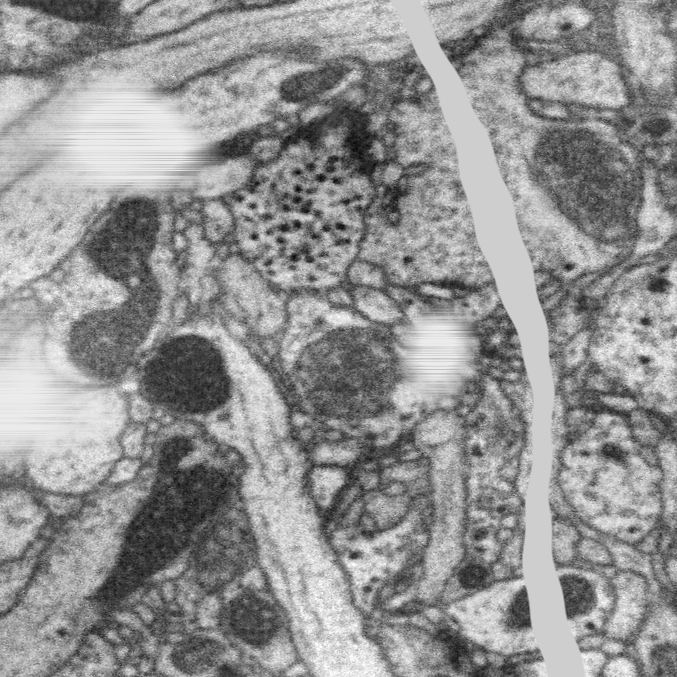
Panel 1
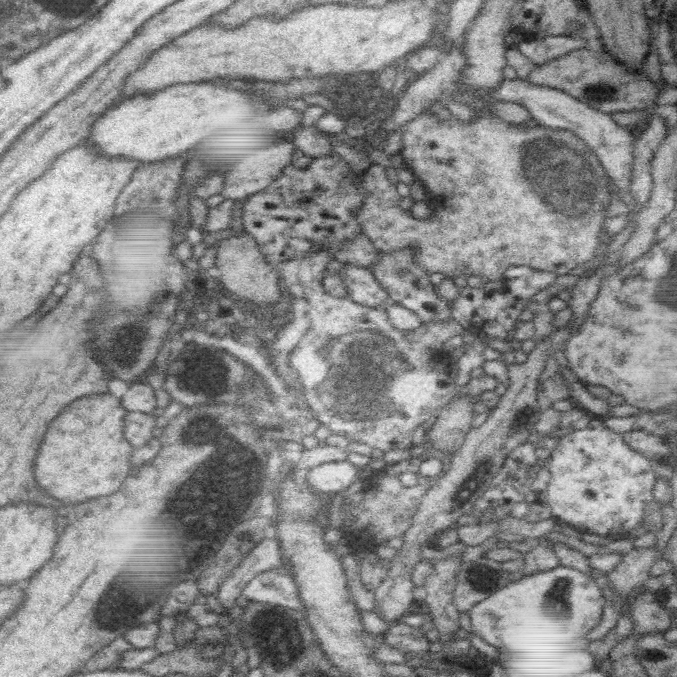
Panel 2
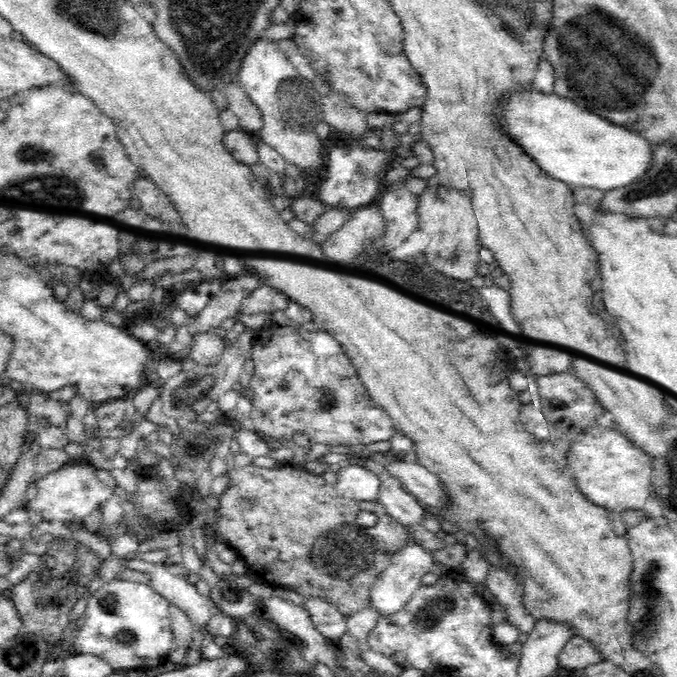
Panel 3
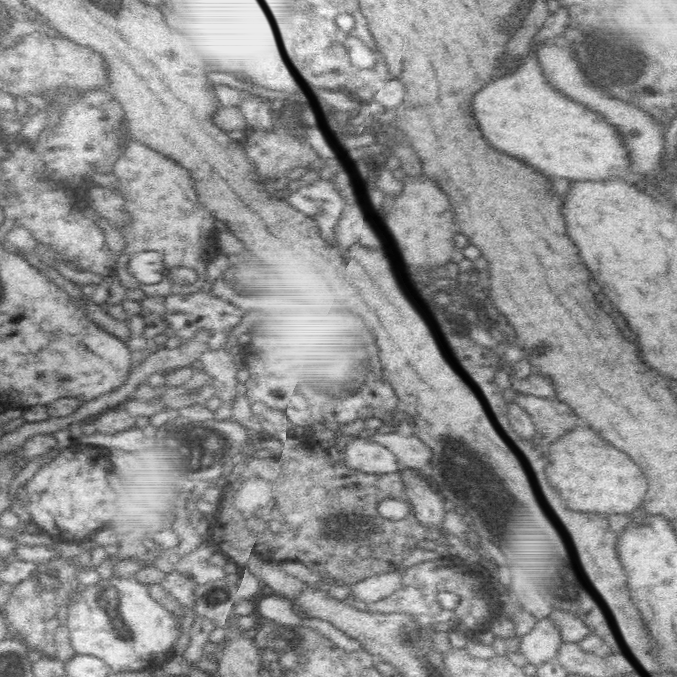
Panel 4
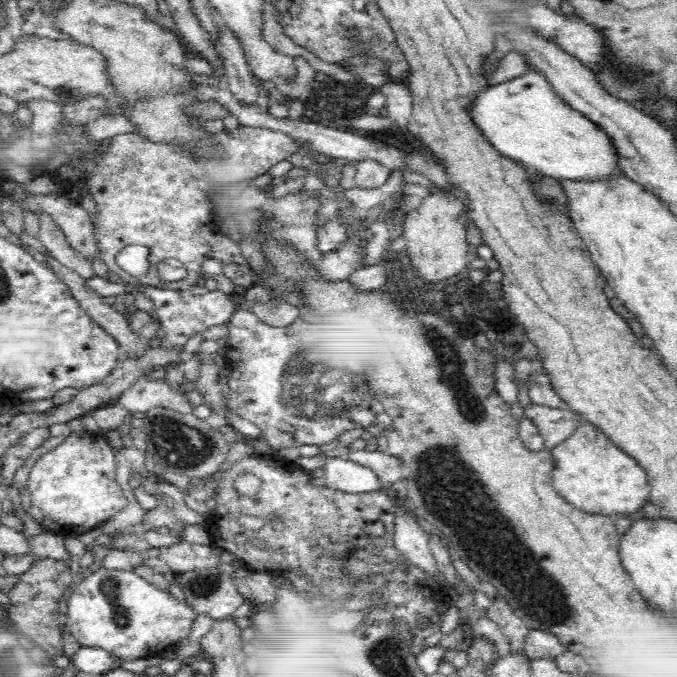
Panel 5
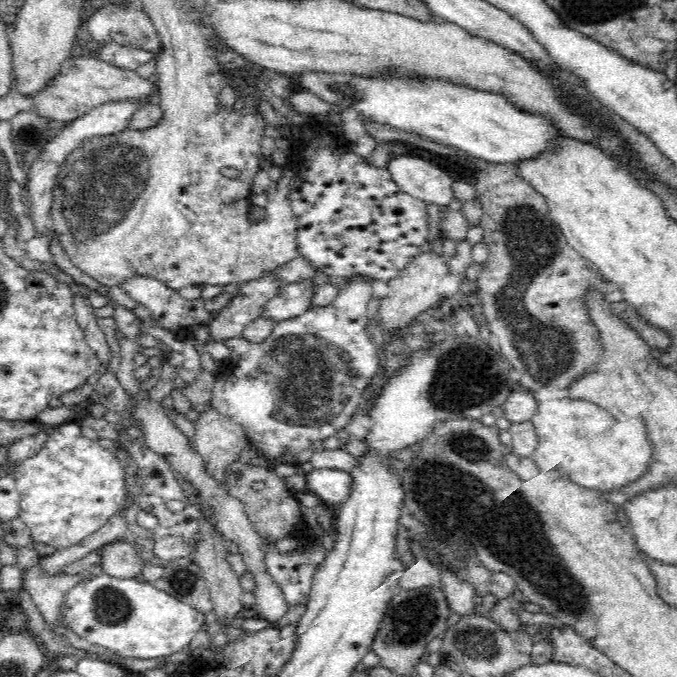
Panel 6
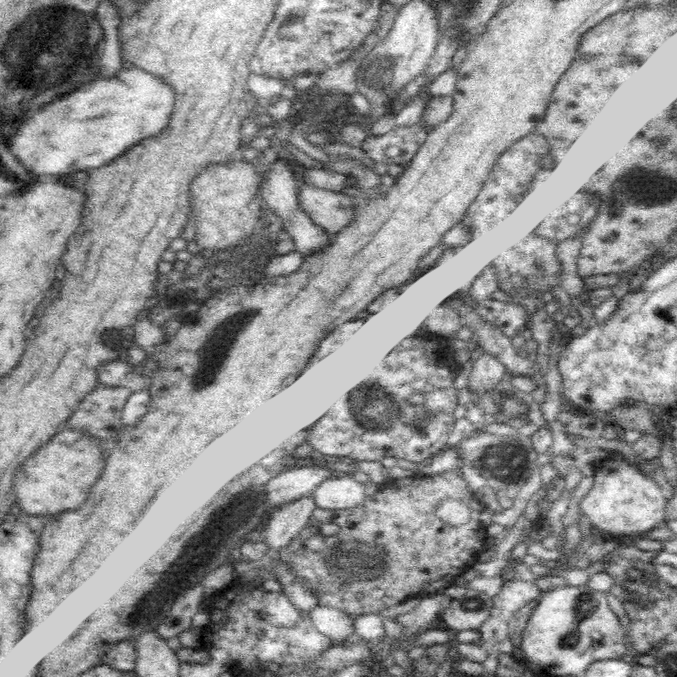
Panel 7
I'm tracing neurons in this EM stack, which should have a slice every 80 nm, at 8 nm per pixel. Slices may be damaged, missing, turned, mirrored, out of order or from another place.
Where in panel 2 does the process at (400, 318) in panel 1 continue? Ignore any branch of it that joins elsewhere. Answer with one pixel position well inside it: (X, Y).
(362, 289)

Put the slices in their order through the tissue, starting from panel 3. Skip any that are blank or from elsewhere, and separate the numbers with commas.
3, 7, 4, 5, 2, 6, 1

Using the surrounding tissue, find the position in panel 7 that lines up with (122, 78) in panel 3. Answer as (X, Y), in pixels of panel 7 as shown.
(543, 40)

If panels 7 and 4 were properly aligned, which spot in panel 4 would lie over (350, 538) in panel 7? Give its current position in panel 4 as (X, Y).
(359, 503)

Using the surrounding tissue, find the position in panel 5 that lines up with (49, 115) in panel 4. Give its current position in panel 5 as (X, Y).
(40, 110)

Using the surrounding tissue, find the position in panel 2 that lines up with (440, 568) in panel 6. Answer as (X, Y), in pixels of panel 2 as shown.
(245, 575)

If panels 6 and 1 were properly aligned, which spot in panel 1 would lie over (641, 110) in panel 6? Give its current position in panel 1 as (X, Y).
(18, 105)

